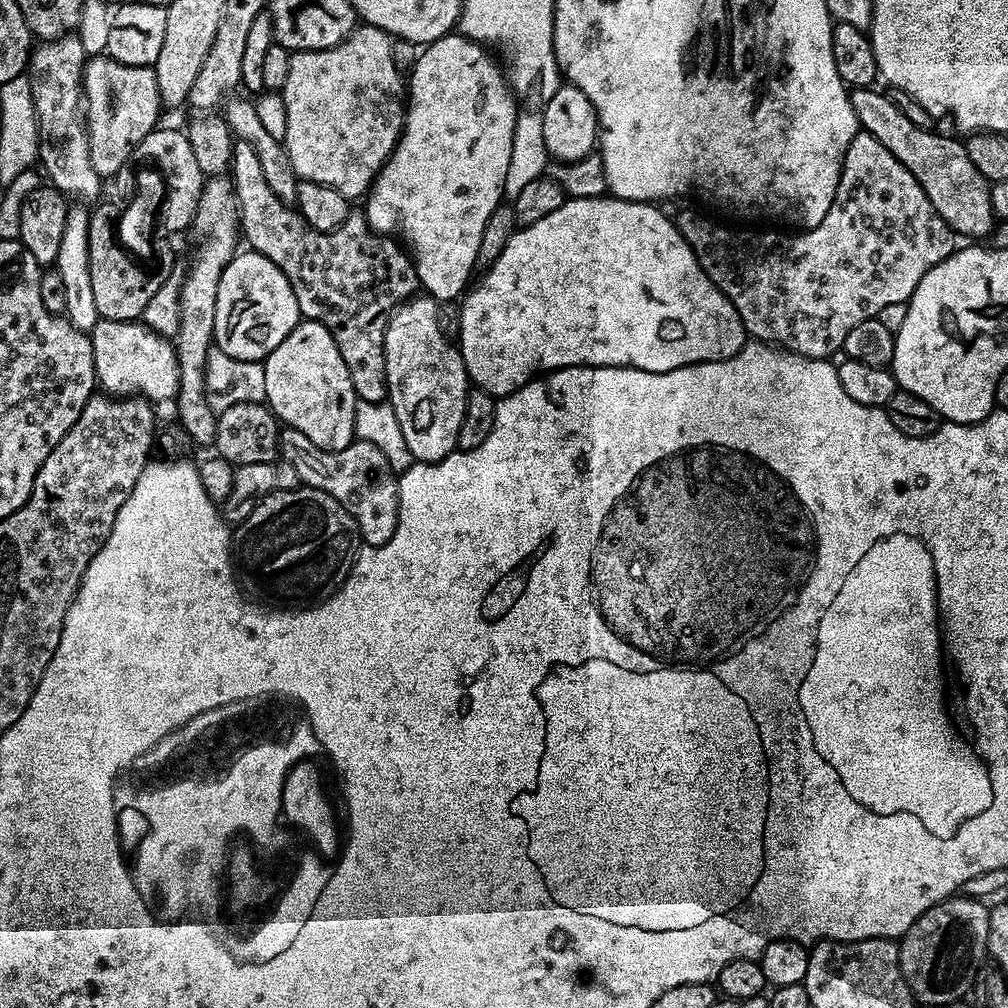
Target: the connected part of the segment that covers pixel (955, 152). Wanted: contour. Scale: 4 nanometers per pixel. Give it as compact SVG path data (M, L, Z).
M875 87L851 89L852 109L856 115L856 123L863 131L868 132L926 190L926 198L934 206L934 210L947 222L953 233L964 236L984 236L992 228L994 213L992 211L990 181L987 180L970 162L970 154L963 143L951 140L948 136L936 132L932 128L914 126L898 106L883 91L876 92Z

